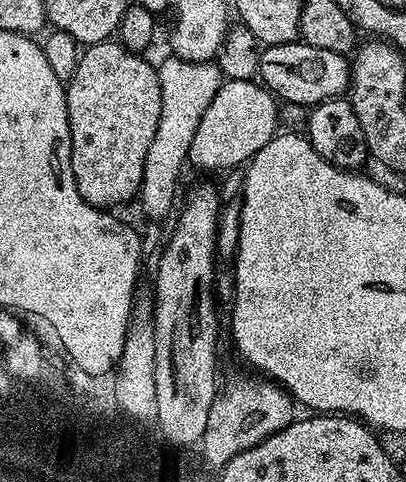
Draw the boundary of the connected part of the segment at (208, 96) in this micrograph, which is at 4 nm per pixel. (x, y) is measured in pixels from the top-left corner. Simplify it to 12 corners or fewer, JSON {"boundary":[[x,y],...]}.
{"boundary":[[160,63],[159,128],[137,197],[161,220],[195,130],[223,83],[216,63]]}

